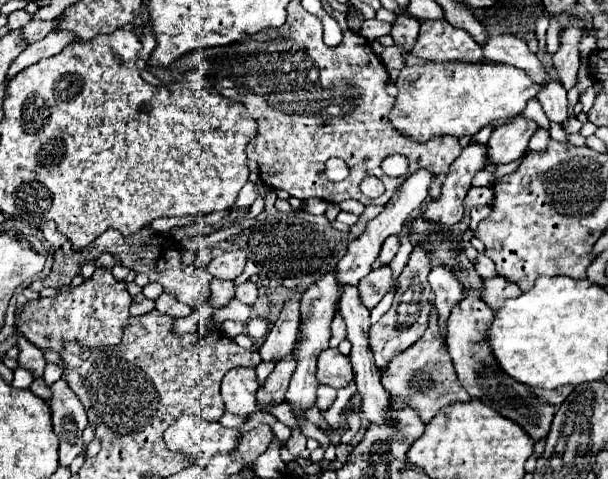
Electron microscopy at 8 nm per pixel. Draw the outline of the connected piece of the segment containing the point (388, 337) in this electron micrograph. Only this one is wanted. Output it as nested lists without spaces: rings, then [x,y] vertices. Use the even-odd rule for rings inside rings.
[[[415,248],[411,252],[411,258],[409,258],[407,268],[399,276],[399,290],[395,292],[391,310],[377,324],[373,324],[371,326],[371,332],[369,332],[369,350],[375,356],[377,368],[385,368],[385,364],[397,352],[403,352],[409,344],[413,344],[415,340],[419,340],[421,334],[425,332],[425,328],[429,324],[429,312],[433,310],[433,306],[429,302],[431,288],[427,284],[429,270],[431,270],[431,264],[429,264],[427,252],[421,252],[421,248]]]

